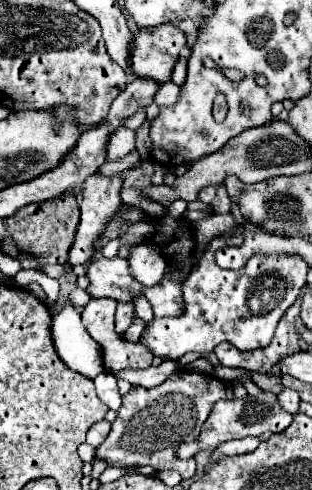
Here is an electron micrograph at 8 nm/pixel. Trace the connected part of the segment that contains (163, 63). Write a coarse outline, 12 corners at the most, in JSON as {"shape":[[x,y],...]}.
{"shape":[[170,23],[134,33],[132,73],[170,81],[186,35]]}

